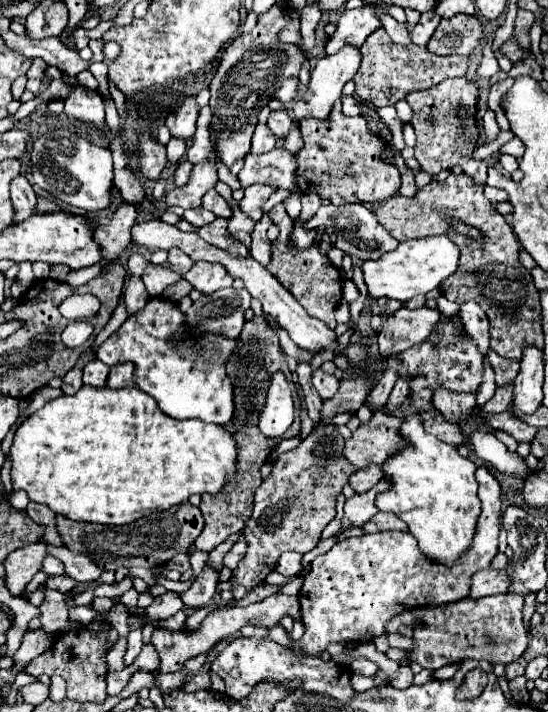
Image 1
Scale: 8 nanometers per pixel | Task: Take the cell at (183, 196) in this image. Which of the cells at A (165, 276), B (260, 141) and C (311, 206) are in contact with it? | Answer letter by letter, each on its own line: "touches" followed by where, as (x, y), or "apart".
A: apart
B: apart
C: apart

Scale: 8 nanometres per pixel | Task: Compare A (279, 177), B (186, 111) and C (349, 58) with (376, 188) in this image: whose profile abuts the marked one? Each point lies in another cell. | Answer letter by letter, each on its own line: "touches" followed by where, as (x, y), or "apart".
A: touches (296, 169)
B: apart
C: touches (319, 118)

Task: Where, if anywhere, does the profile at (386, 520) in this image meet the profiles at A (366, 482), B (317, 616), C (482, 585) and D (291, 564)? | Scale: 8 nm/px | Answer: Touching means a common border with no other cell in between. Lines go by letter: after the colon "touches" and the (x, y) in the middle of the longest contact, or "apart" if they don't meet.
A: apart
B: touches (386, 531)
C: apart
D: apart

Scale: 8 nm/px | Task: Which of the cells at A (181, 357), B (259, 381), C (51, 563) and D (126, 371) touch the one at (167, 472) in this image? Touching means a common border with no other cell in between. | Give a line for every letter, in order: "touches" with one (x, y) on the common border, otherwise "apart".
A: touches (172, 416)
B: touches (236, 466)
C: apart
D: touches (120, 388)

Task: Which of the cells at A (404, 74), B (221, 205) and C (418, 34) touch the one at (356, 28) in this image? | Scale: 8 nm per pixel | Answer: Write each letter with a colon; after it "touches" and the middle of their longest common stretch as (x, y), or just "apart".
A: touches (370, 34)
B: apart
C: apart

